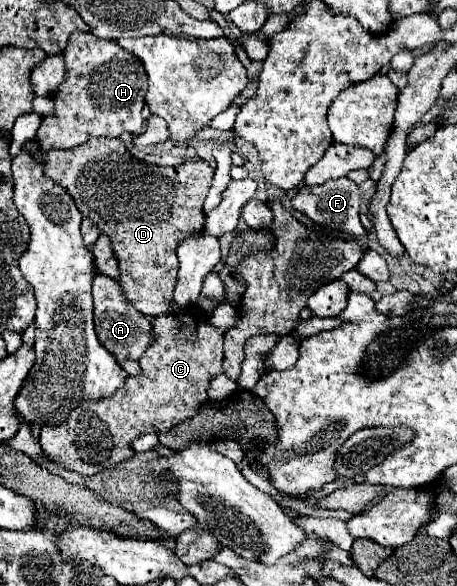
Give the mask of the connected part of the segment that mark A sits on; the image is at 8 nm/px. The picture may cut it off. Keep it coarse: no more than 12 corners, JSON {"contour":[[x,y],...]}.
{"contour":[[93,279],[95,331],[121,365],[153,341],[117,279]]}

